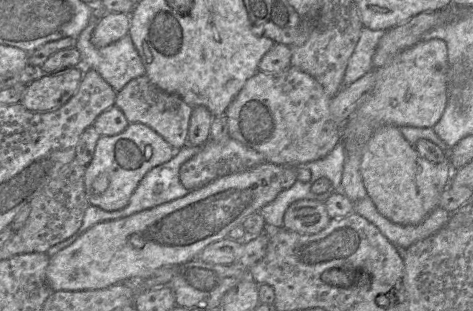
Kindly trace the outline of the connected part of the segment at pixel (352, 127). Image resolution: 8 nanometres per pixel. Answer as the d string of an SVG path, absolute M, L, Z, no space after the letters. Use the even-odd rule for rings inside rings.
M440 39L419 41L403 50L389 63L376 69L375 86L362 101L341 129L341 143L345 149L345 163L341 179L341 192L353 203L368 196L360 174L362 151L374 131L383 124L397 127L433 127L441 118L448 100L448 57L446 44Z

